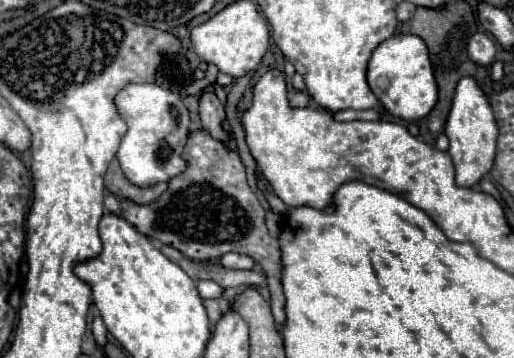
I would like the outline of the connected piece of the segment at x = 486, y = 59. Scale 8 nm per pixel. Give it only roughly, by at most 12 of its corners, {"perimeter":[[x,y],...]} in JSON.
{"perimeter":[[486,32],[468,40],[468,56],[480,66],[494,62],[496,46]]}

